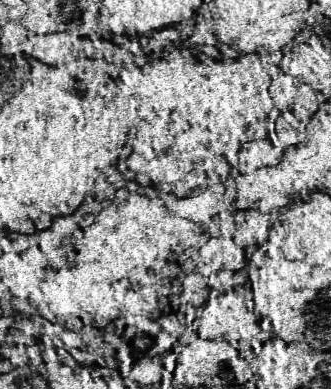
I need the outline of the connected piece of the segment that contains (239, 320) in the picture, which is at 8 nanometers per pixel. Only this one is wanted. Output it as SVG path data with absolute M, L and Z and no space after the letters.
M231 289L225 291L213 299L207 299L207 303L201 309L201 315L197 319L197 337L199 339L215 339L215 341L227 341L231 343L239 355L247 361L251 361L261 345L271 337L269 331L263 331L255 319L253 319L253 305L251 305L251 297L241 289Z

